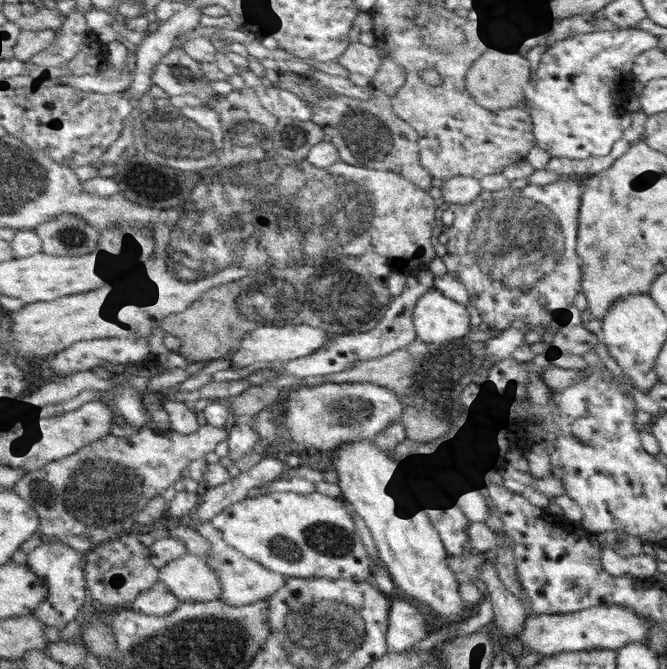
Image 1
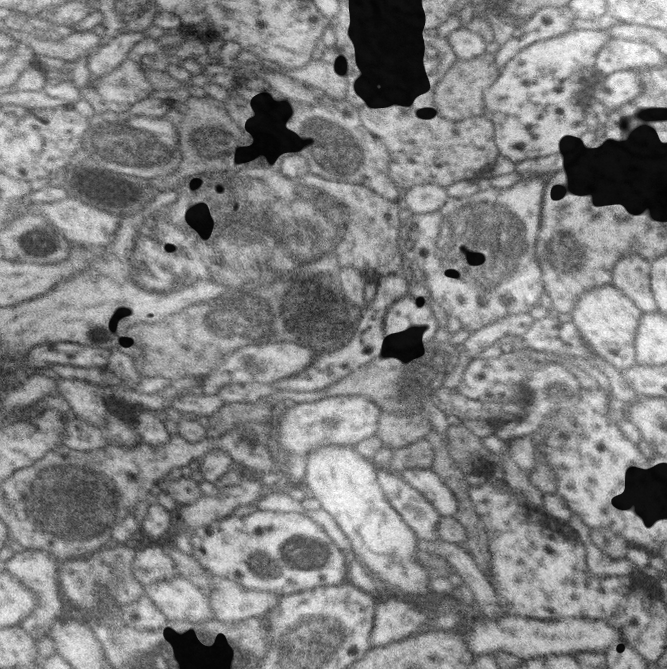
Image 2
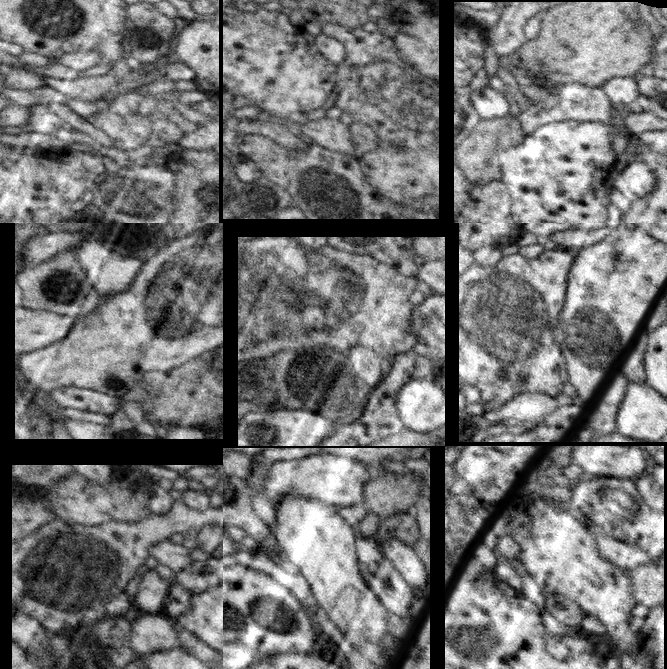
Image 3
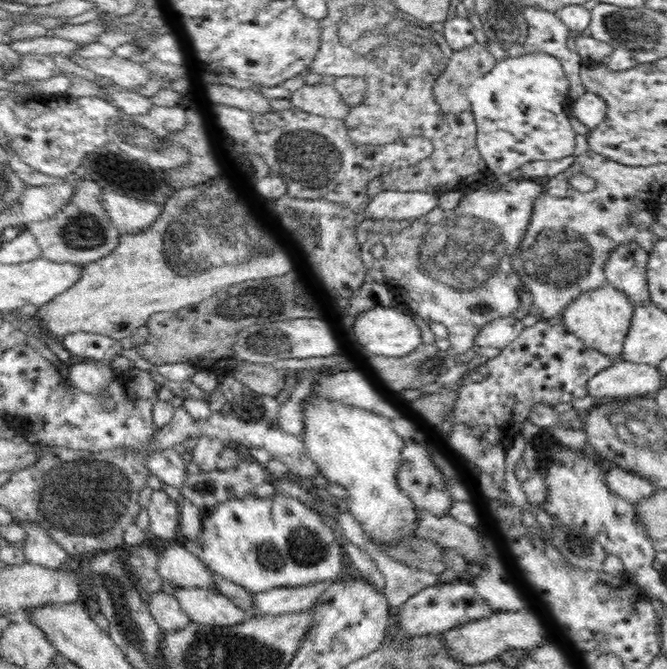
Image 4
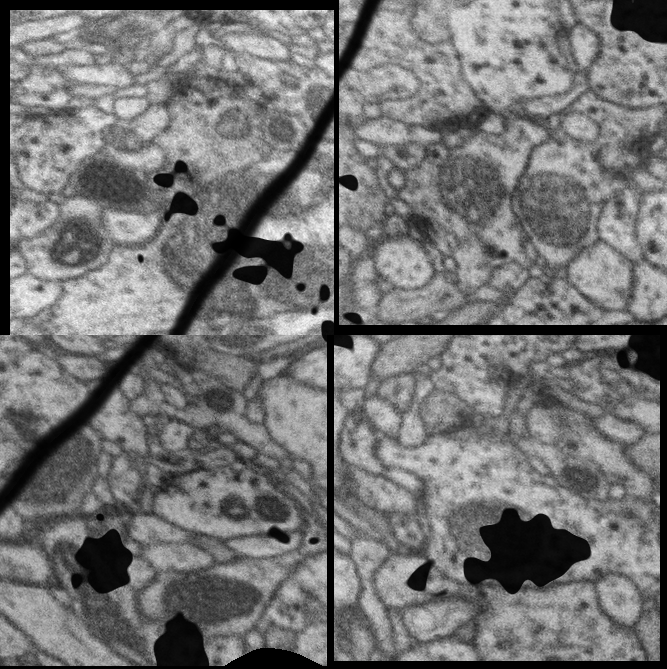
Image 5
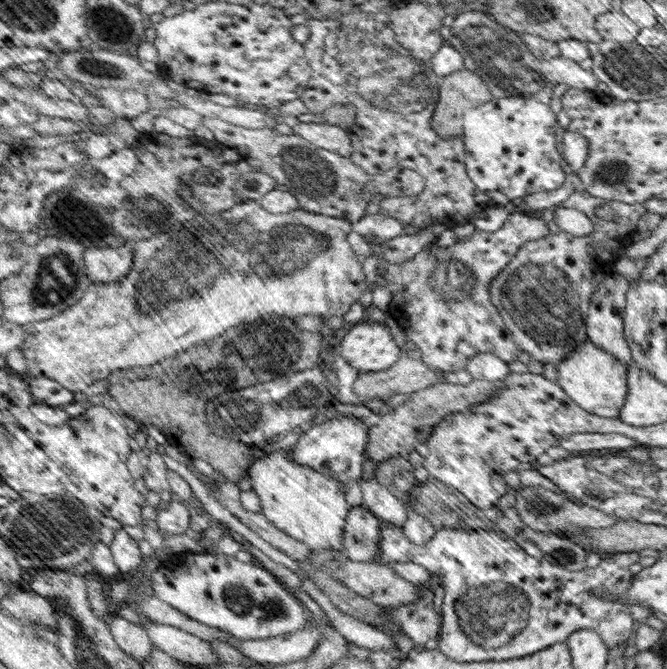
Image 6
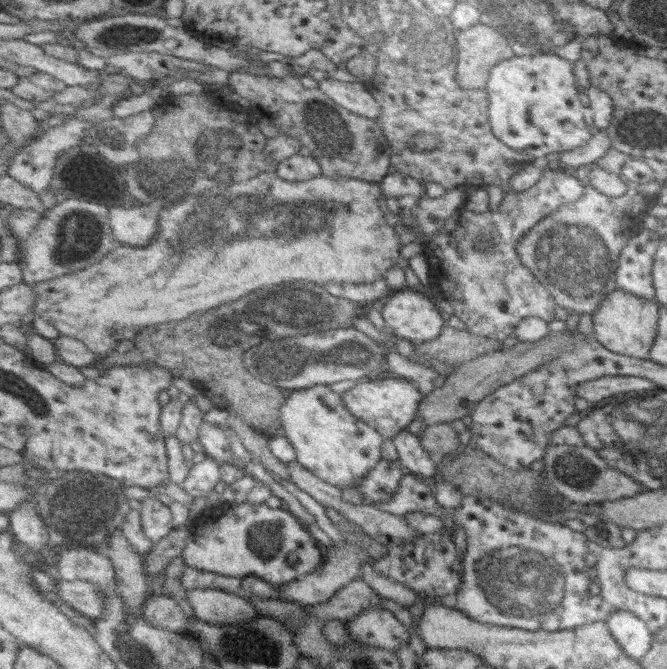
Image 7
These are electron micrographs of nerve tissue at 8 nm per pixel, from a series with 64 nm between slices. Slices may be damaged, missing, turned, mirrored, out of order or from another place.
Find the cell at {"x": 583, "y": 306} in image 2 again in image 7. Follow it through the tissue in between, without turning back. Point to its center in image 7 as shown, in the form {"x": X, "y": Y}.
{"x": 627, "y": 326}

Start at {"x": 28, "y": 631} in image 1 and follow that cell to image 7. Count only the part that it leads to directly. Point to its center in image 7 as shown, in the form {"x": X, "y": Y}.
{"x": 36, "y": 668}

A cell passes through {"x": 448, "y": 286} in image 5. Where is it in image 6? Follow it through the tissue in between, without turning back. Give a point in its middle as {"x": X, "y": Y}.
{"x": 410, "y": 375}

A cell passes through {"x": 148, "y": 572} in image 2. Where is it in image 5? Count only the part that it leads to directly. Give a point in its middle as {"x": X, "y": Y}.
{"x": 147, "y": 529}

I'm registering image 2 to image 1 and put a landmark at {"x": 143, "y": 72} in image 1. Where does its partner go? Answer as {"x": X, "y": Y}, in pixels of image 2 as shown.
{"x": 93, "y": 87}

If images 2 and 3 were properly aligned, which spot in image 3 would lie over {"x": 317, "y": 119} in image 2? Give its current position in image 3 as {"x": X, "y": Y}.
{"x": 315, "y": 172}

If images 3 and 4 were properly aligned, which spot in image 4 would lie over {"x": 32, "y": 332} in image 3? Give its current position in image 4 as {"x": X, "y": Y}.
{"x": 48, "y": 279}

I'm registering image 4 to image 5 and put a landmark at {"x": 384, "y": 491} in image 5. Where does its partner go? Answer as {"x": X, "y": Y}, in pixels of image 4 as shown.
{"x": 436, "y": 522}

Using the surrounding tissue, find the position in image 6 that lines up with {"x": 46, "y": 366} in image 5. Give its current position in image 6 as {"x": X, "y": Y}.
{"x": 19, "y": 419}

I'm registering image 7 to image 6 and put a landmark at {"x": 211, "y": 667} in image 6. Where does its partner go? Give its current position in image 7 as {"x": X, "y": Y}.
{"x": 238, "y": 618}

